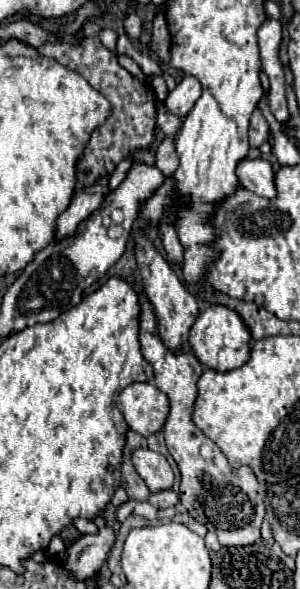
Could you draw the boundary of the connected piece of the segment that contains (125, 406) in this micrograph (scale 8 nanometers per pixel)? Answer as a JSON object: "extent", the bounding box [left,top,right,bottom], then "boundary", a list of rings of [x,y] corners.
{"extent":[117,382,169,438],"boundary":[[[133,382],[119,394],[117,408],[129,428],[147,438],[163,428],[169,400],[153,382]]]}

